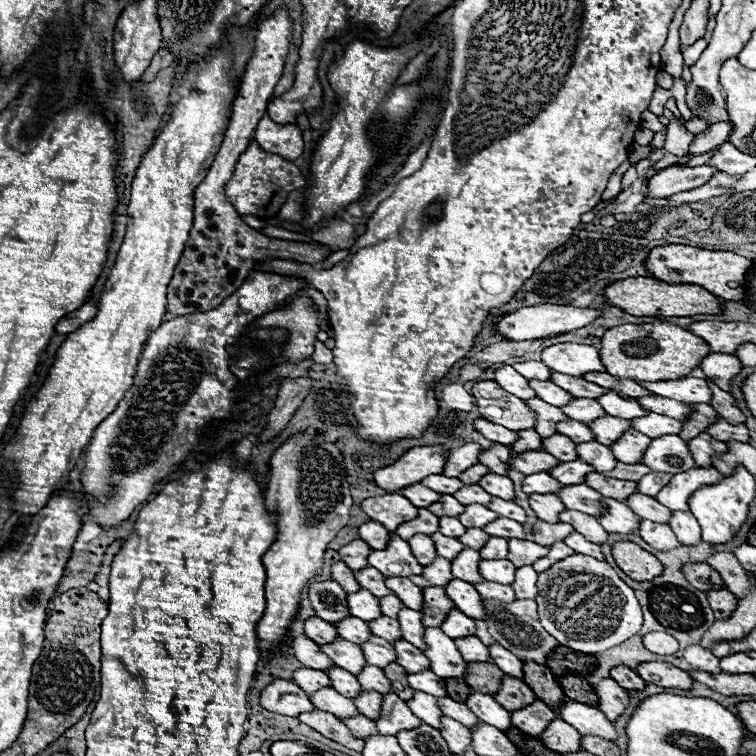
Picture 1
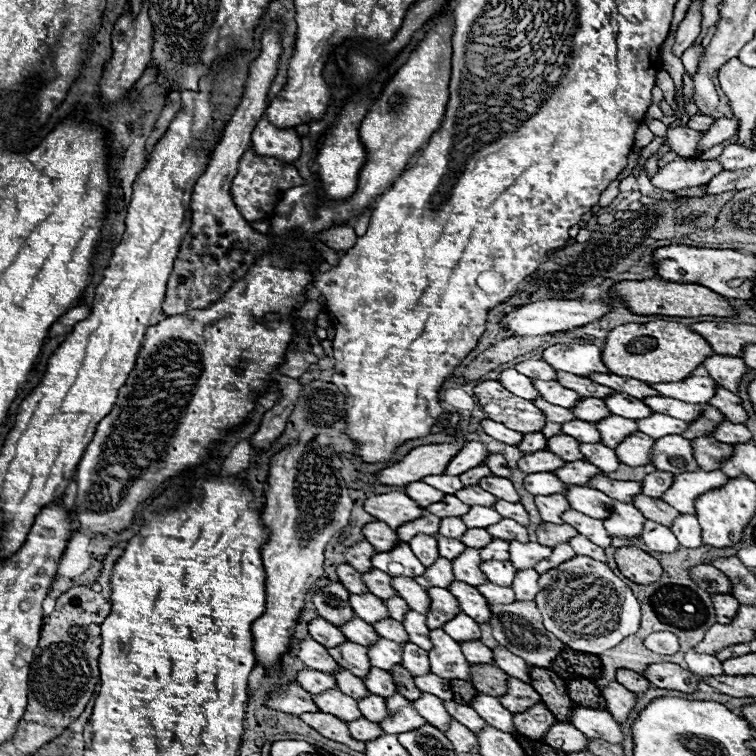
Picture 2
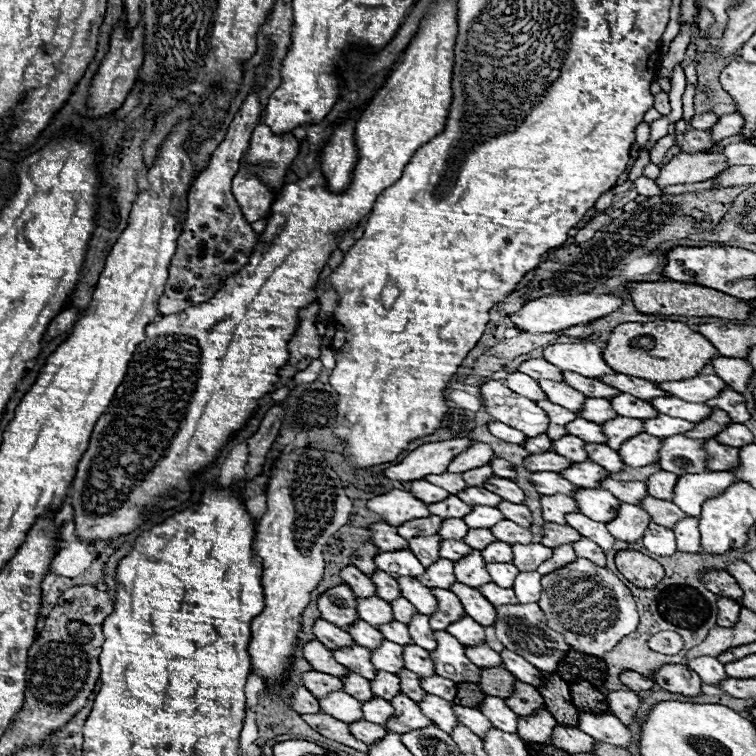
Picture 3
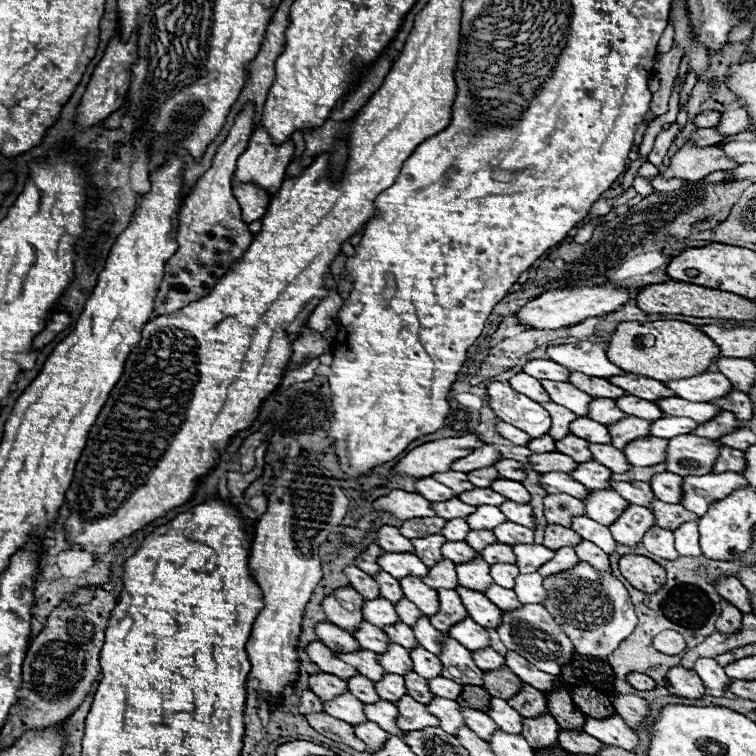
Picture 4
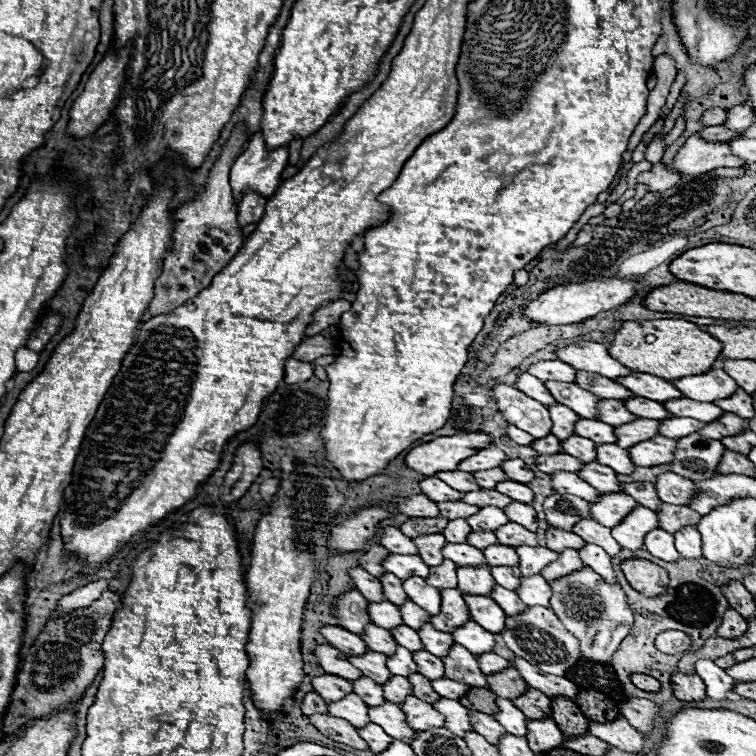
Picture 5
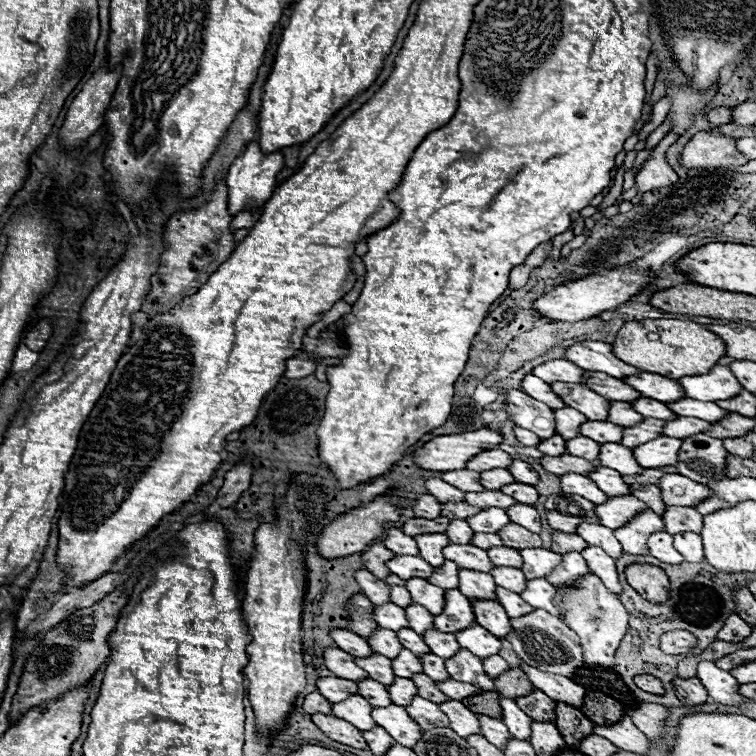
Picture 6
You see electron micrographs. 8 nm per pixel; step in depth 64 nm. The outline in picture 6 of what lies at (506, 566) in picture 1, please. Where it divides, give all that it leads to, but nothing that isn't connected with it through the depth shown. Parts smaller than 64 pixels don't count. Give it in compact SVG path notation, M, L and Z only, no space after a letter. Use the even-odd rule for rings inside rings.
M496 566L496 570L490 572L496 580L498 586L506 588L506 590L512 590L512 592L522 592L524 590L524 574L520 568L504 568L504 566Z

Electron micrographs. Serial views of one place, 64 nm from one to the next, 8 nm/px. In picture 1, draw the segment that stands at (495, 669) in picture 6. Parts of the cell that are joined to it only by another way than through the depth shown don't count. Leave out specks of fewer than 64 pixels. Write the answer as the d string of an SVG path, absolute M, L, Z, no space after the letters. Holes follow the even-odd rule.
M468 636L468 638L456 638L454 640L456 648L460 650L462 658L466 662L488 662L488 648L476 638L476 636Z

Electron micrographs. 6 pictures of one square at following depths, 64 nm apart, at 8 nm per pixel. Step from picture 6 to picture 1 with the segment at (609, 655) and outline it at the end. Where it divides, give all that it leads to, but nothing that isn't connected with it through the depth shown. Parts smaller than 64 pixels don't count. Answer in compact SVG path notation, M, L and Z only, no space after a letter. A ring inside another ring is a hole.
M572 554L538 574L536 604L542 628L562 646L586 654L618 646L642 628L642 612L634 590L618 578L608 562L584 554Z

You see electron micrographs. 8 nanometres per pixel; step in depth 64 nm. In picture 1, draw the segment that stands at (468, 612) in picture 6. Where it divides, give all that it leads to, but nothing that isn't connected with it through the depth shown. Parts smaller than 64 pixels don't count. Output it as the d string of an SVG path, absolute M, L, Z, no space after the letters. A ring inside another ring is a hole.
M428 586L428 590L422 590L424 594L424 606L422 606L422 624L424 626L438 626L444 622L444 614L452 610L452 600L444 594L442 586Z

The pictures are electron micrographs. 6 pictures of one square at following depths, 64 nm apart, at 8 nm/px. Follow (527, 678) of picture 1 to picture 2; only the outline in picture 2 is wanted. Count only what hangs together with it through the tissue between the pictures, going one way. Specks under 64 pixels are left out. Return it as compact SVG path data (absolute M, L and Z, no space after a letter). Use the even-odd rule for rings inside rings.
M530 666L530 684L542 696L542 702L552 710L552 714L556 714L556 720L566 722L574 702L568 698L564 680L548 668Z

